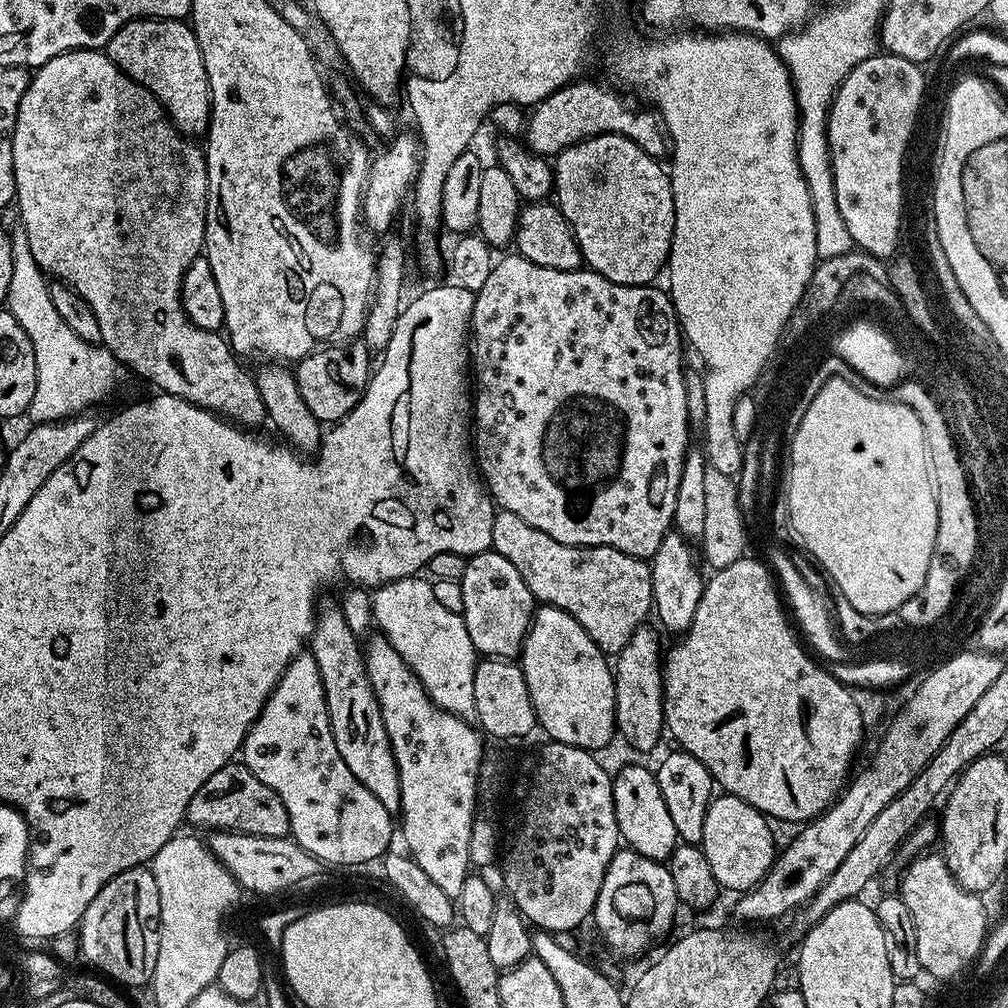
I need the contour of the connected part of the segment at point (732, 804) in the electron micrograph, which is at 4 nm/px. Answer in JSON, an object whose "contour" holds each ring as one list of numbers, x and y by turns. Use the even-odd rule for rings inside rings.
{"contour":[[720,794,713,799,712,805,706,810,706,822,702,826,702,849,721,889,729,888,735,894,743,894,754,888,767,874,778,855,778,844,776,848,771,826,769,817,742,798]]}

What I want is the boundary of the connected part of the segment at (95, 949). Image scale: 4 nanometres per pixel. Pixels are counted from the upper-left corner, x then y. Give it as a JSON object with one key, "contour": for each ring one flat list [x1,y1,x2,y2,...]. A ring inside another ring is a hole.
{"contour":[[141,866,131,868,118,874,86,906,86,914,80,919,78,925,78,948,84,956,105,977,111,978,117,985,144,984,151,981,154,966,158,958,158,942,160,941,160,899,158,898,158,882,154,882,151,867]]}

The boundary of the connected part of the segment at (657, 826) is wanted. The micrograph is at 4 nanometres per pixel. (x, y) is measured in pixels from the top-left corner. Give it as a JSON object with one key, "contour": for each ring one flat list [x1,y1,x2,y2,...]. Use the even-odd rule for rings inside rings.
{"contour":[[640,764,626,765,620,773,612,776,612,797,621,841,646,858,667,861,678,845,678,837,670,810,666,810,666,798,662,798,655,771]]}

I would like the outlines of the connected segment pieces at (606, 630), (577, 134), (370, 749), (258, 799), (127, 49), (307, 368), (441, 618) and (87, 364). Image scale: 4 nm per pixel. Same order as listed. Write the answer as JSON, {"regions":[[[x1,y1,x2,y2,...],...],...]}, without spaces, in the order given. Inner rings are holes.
{"regions":[[[503,510,497,511,492,518,491,551,502,554,502,558,506,558,506,562,510,562,510,566,514,566,514,570,522,574,526,586,541,605,552,604,558,610,573,616,605,654,619,654,622,646,630,642,632,635,653,611,651,570,647,559,614,550,605,544,593,548,563,544,550,538,550,534,542,534,542,530,534,530,530,522,522,522,518,514]],[[577,79,575,82,568,84,565,88,560,88,557,92,551,92,544,100,535,105,536,112,527,117,526,135,528,140,526,144,535,155,545,158,555,157,557,152,566,150,570,146,574,146,583,140,589,140,595,136,605,136,613,132,615,136,625,136,634,141,642,151,651,156,660,158,669,151,670,141,660,123,660,117,655,111,649,110,647,107,635,108,627,95,619,96,612,88,607,88,604,84,595,84,592,80]],[[321,599,316,609,316,625,310,637,310,651,322,674,338,754,342,754,342,762,346,762,350,774,354,774,354,778,358,778,358,782,362,782,362,786,366,786,366,790,370,790,370,794,374,794,374,798,378,798,388,812,396,814,400,811,402,798,398,766,382,722,380,703,370,686,362,644,359,642,358,635,346,624,341,605,335,599]],[[243,762,222,766,222,770,210,774,210,778,202,782,198,794,190,798,186,820,196,828,241,832,247,836,278,838,287,837,290,833,290,814,286,814,282,798,278,798,278,794,274,794,266,782,258,782,258,778,254,778]],[[145,18,123,24,110,38,106,49,121,70,138,82,161,104,168,119,185,134,208,131,208,118,212,115,212,95,208,89,208,75,198,46,196,33,183,19,157,20]],[[337,342,317,348,295,365,298,394,302,394,302,402,306,402,310,414,314,414,314,418,319,420,321,425,332,426,343,420,364,397,370,375,368,357,370,351,363,342]],[[419,575,379,585,371,593,371,601,375,627,420,679,428,697,442,710,475,721,474,670,478,653,474,642,470,642,463,615,441,606,434,596,433,583]],[[16,222,8,233,11,238,11,276,4,304,6,310,22,326,22,330,26,331,26,336,34,347,38,371,34,399,28,407,27,417,37,425,81,415,115,390,122,365,104,345,86,343,70,330,50,299,47,275,34,260,25,228]]]}

